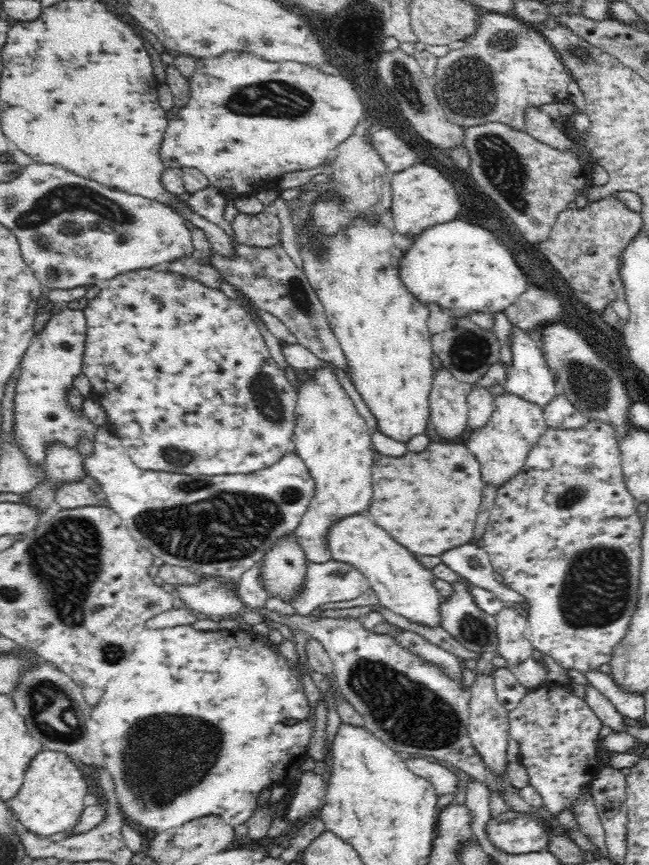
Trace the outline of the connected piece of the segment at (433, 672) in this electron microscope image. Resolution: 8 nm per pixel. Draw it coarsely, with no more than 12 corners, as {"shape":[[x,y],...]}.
{"shape":[[261,613],[306,632],[364,728],[533,811],[468,733],[472,692],[359,619]]}

